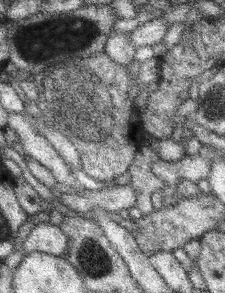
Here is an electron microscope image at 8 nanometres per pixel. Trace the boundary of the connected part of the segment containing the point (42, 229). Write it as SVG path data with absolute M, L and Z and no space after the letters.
M42 222L37 223L31 229L27 239L22 244L21 250L23 254L41 252L60 256L65 253L68 245L68 235L65 235L59 226L54 226L50 222Z

